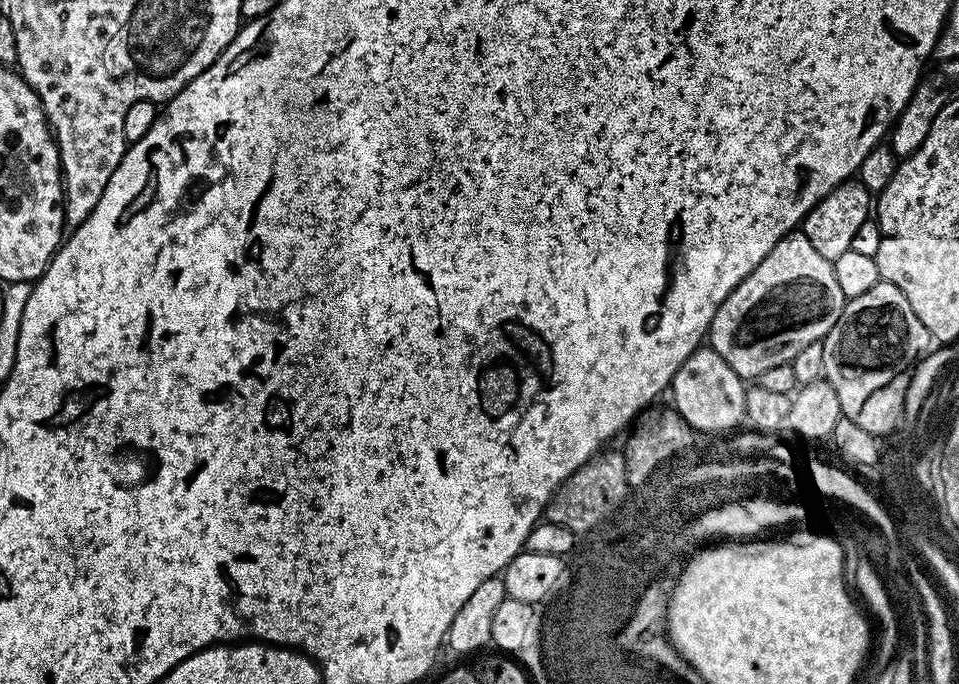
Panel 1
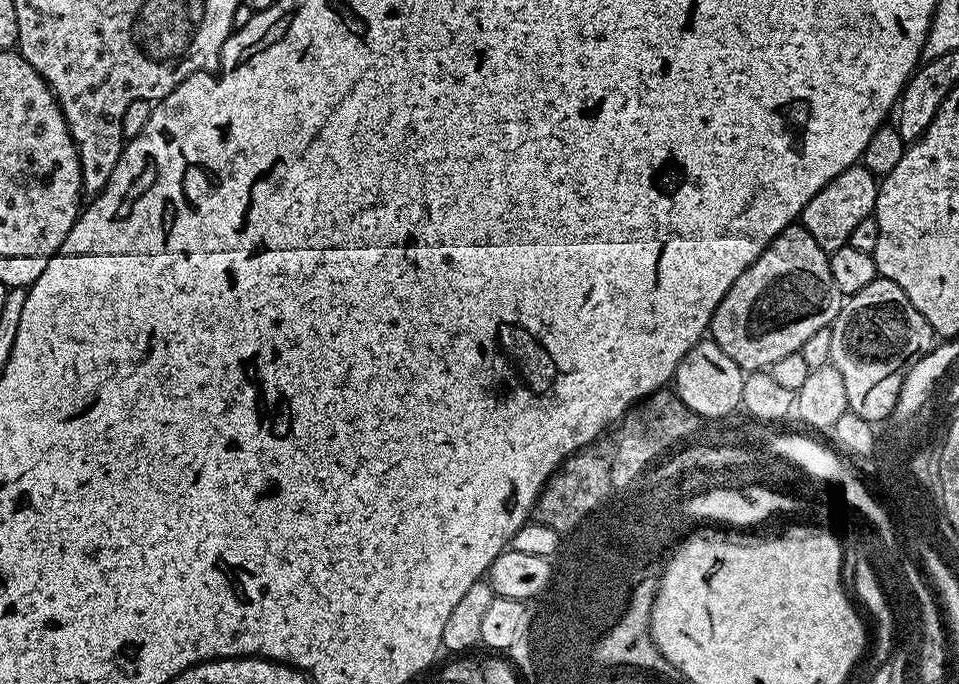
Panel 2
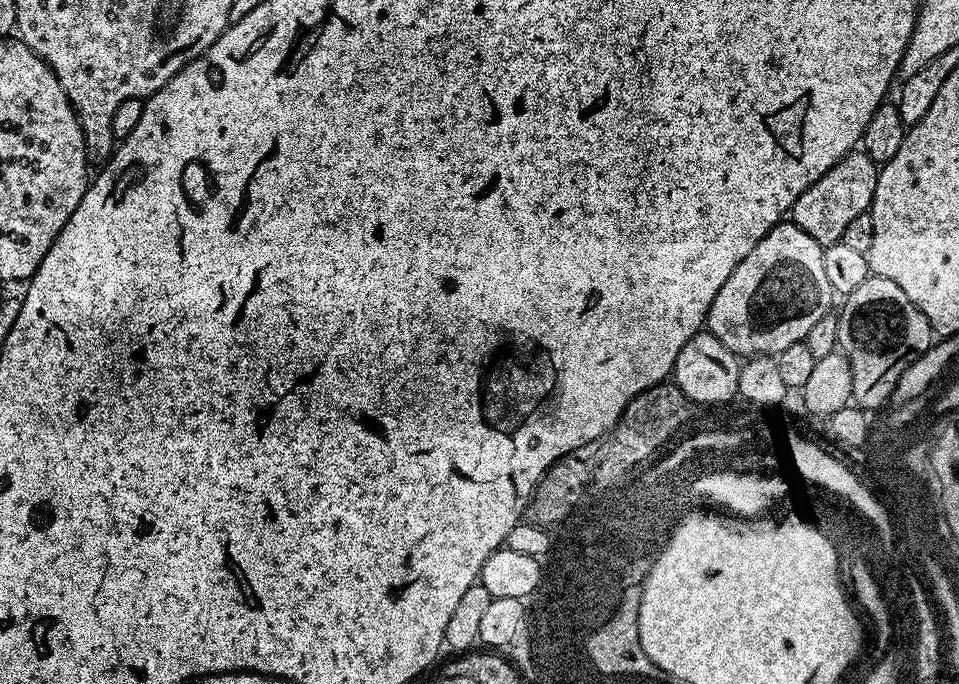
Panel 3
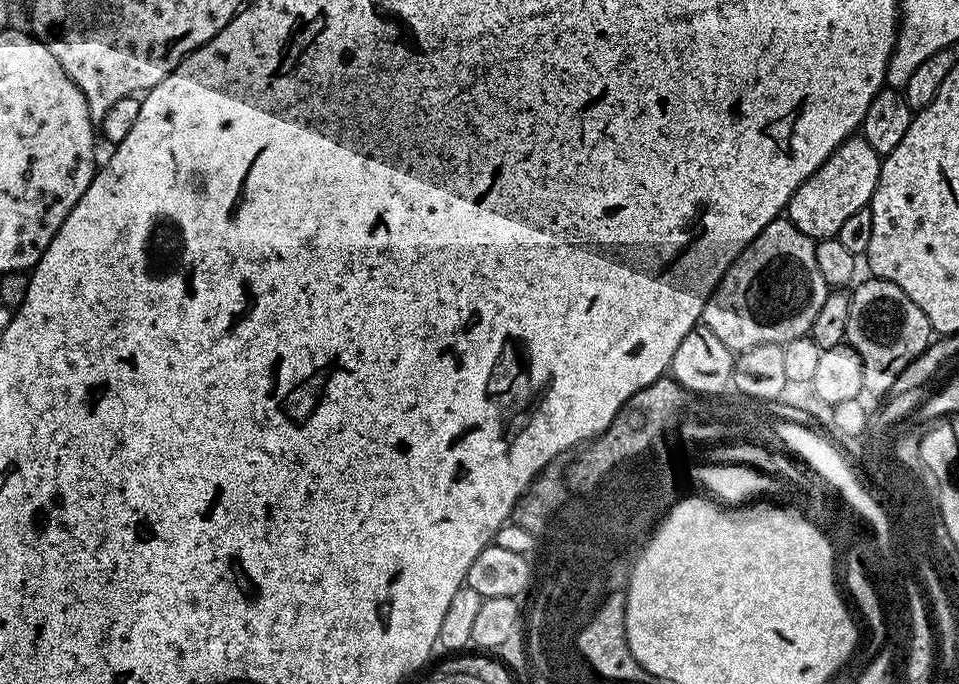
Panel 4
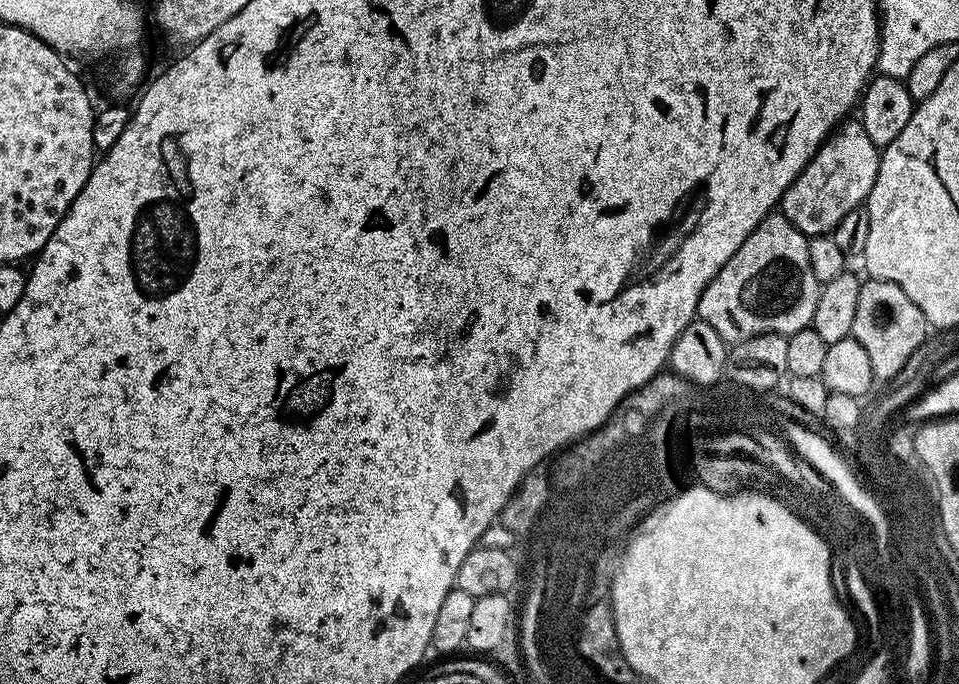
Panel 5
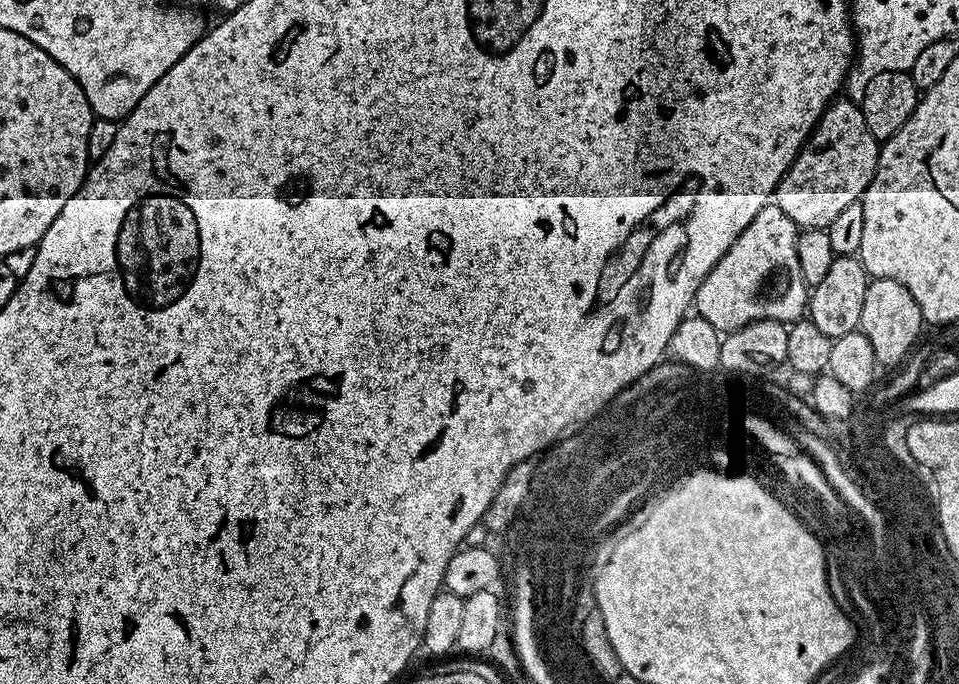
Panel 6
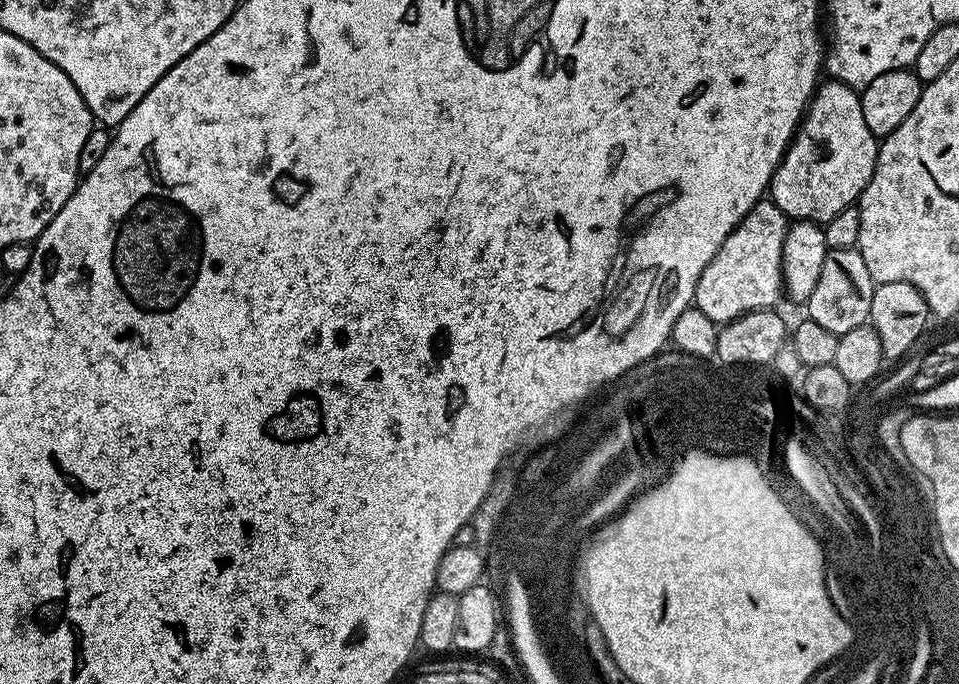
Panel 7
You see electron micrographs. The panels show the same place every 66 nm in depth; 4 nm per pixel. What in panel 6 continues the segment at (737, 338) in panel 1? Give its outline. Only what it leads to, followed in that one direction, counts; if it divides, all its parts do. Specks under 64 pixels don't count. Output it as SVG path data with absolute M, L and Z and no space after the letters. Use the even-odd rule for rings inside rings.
M774 202L762 206L758 214L754 214L754 222L734 238L730 250L718 258L716 265L706 274L702 286L698 286L694 301L695 315L706 318L710 326L714 326L716 331L721 334L736 332L740 328L759 320L772 319L783 322L795 322L805 315L810 286L802 278L802 270L798 266L798 246L796 237L798 229L796 223Z

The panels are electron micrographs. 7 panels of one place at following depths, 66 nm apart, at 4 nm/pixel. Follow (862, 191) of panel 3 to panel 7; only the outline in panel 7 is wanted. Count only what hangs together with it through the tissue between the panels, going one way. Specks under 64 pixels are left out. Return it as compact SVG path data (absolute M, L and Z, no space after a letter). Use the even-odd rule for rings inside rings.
M825 79L817 87L804 118L792 143L784 151L778 170L772 175L770 198L782 210L784 215L797 220L814 220L823 226L834 214L853 207L859 201L862 190L870 182L876 169L876 150L878 137L870 134L870 126L866 126L866 117L862 115L860 92L846 86L841 80Z

